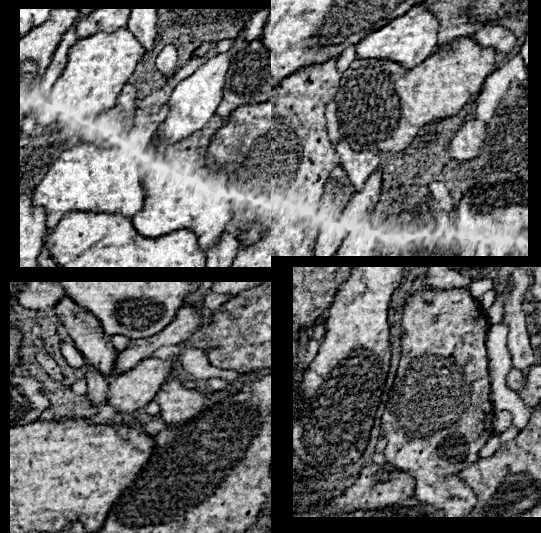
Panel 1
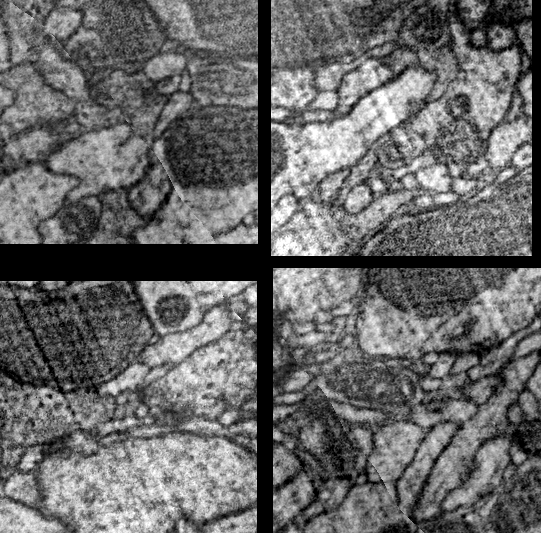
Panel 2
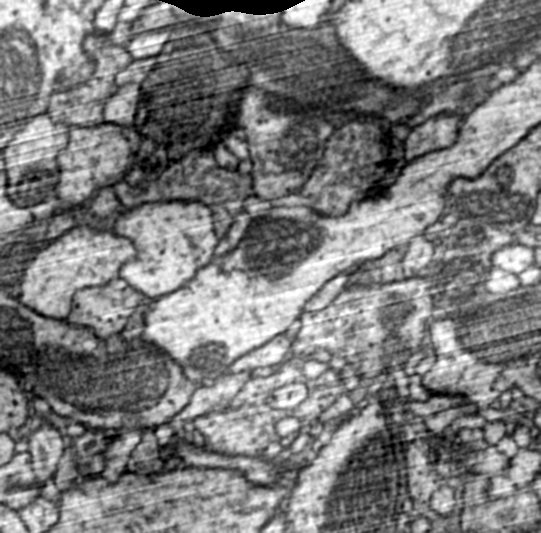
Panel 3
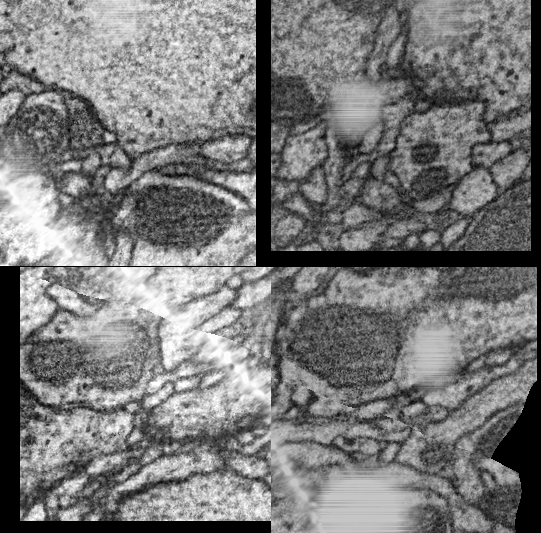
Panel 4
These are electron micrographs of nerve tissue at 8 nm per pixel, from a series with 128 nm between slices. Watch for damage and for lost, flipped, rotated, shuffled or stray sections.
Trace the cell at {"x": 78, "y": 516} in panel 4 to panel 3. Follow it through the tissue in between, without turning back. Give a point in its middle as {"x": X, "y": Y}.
{"x": 43, "y": 514}

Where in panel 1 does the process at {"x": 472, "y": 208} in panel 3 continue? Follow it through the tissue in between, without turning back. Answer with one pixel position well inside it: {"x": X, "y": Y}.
{"x": 381, "y": 105}

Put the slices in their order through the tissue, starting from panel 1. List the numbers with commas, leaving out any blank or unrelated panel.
1, 3, 2, 4

